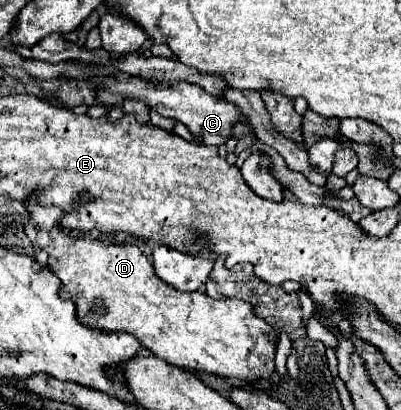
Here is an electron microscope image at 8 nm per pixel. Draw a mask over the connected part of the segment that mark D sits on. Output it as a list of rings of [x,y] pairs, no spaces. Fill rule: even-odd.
[[[29,195],[25,233],[35,249],[49,253],[49,269],[61,279],[61,295],[77,305],[77,317],[87,327],[131,333],[165,363],[183,369],[201,369],[249,383],[273,373],[275,331],[257,317],[253,305],[241,299],[211,299],[203,291],[177,291],[157,279],[153,263],[137,245],[119,245],[109,239],[85,239],[61,229],[63,209],[43,205]]]

